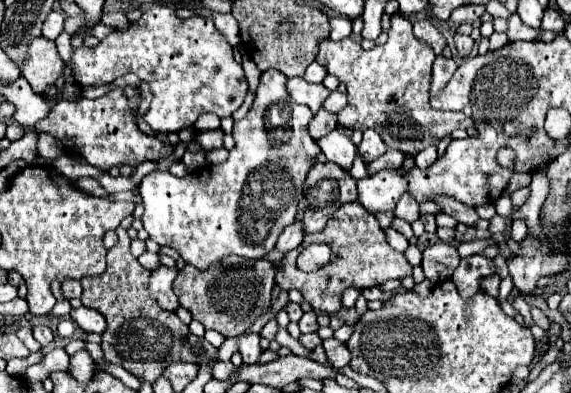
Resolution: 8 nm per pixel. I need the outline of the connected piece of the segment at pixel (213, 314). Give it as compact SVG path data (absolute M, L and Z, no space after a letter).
M228 256L208 270L198 270L196 266L186 264L178 272L172 288L194 320L202 322L206 330L216 330L230 338L244 334L262 314L268 312L274 288L274 266L266 258L246 260L238 256Z

